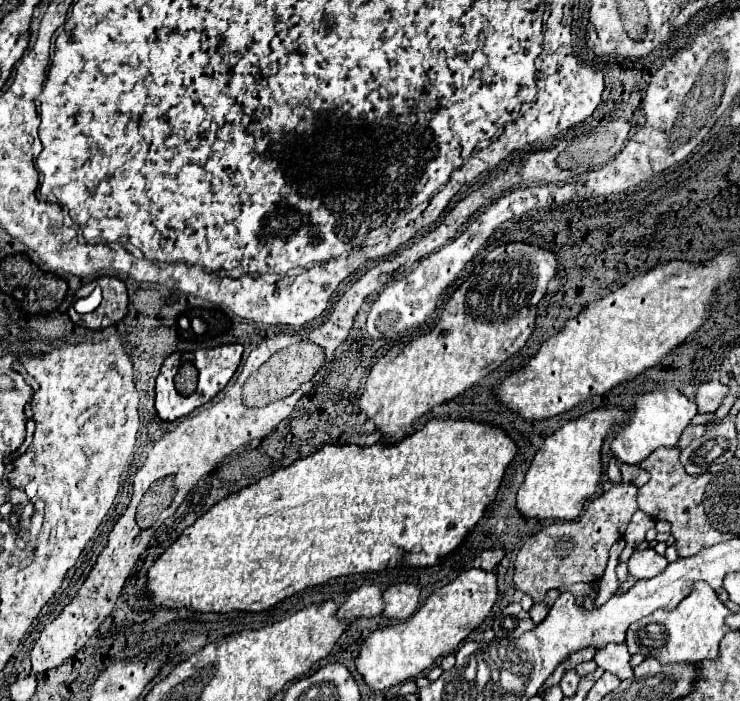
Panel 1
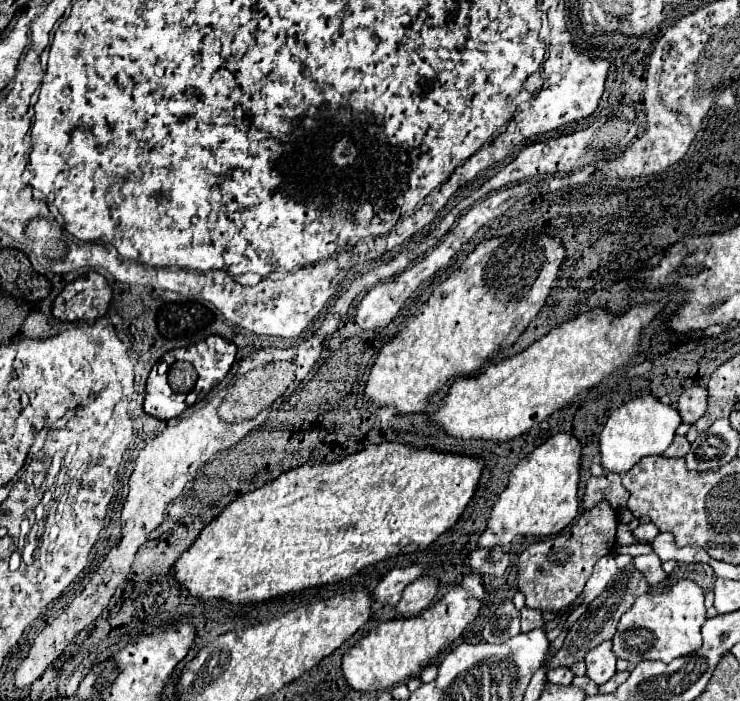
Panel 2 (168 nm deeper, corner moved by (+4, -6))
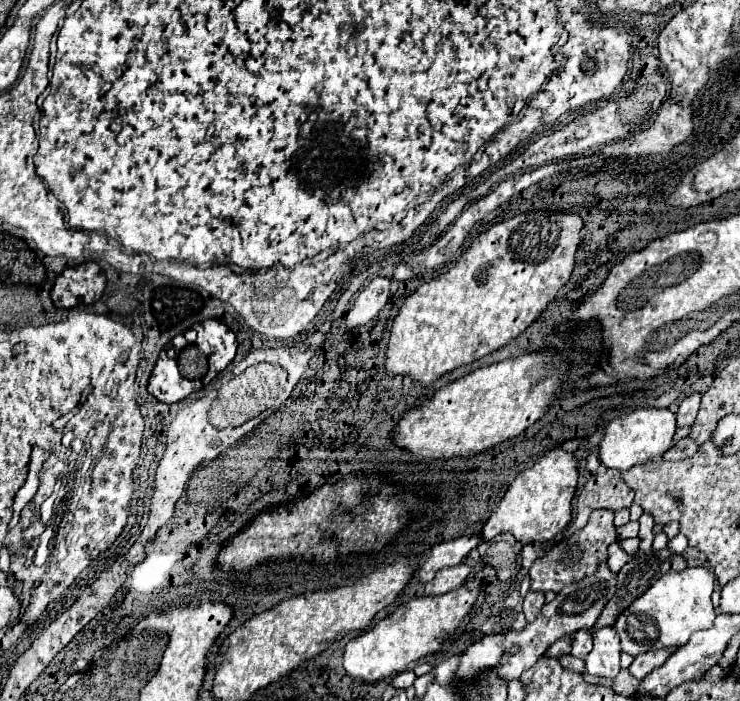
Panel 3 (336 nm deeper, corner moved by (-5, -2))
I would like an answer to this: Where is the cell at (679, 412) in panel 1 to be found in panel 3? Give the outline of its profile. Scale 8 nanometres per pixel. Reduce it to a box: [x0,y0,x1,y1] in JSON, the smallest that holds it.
[599,408,675,470]

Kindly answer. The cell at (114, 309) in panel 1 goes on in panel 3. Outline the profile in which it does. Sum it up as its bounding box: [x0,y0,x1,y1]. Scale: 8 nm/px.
[51,262,105,308]

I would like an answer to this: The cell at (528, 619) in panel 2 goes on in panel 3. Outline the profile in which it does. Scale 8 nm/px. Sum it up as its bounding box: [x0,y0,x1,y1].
[523,592,545,622]

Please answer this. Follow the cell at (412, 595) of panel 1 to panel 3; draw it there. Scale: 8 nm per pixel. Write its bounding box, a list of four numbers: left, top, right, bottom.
[423,564,471,596]

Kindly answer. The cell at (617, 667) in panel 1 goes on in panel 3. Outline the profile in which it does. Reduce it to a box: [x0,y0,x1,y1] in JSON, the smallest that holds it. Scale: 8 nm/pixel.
[585,626,621,678]

